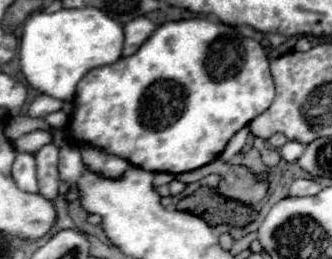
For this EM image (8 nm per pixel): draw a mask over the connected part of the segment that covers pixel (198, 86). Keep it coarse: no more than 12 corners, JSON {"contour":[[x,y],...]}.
{"contour":[[160,25],[78,83],[66,133],[144,171],[212,163],[270,107],[258,43]]}

